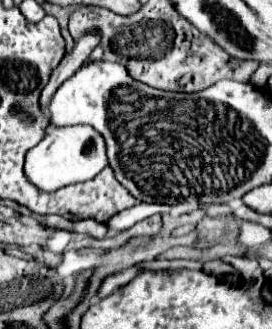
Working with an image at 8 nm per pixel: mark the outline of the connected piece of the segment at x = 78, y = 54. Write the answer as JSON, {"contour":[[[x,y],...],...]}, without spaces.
{"contour":[[[85,33],[85,35],[75,43],[75,47],[63,57],[63,61],[61,61],[59,67],[53,71],[47,87],[45,87],[43,93],[41,93],[41,107],[43,107],[45,111],[47,111],[47,105],[49,105],[51,97],[53,97],[53,93],[59,89],[59,85],[61,85],[65,79],[69,79],[69,77],[89,59],[91,51],[99,45],[99,41],[101,41],[101,35],[99,35],[99,33]]]}

